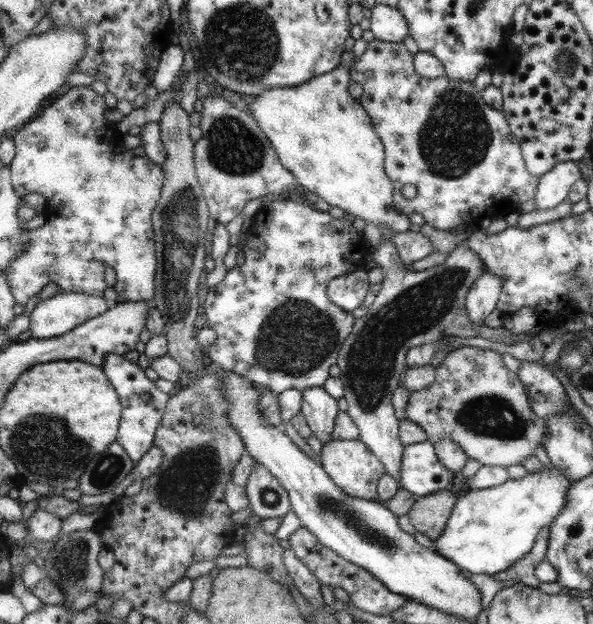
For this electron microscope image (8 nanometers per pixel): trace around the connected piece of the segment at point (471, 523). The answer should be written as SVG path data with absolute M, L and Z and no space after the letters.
M550 466L548 469L543 467L540 472L532 472L532 474L528 473L524 476L524 478L520 478L518 480L508 479L504 482L504 484L500 484L498 486L478 490L468 490L468 492L464 492L464 495L456 499L449 519L446 521L444 530L442 530L442 535L440 535L438 539L431 540L435 546L435 552L438 553L439 556L447 558L461 571L468 571L472 574L493 575L510 569L513 563L522 559L529 551L531 551L535 545L535 541L538 539L539 532L545 527L550 527L553 521L559 516L560 511L563 510L563 507L565 506L565 498L567 498L569 484L572 483L568 482L568 478L566 478L566 476L562 476L562 472L560 472L560 470L556 470L556 468Z

